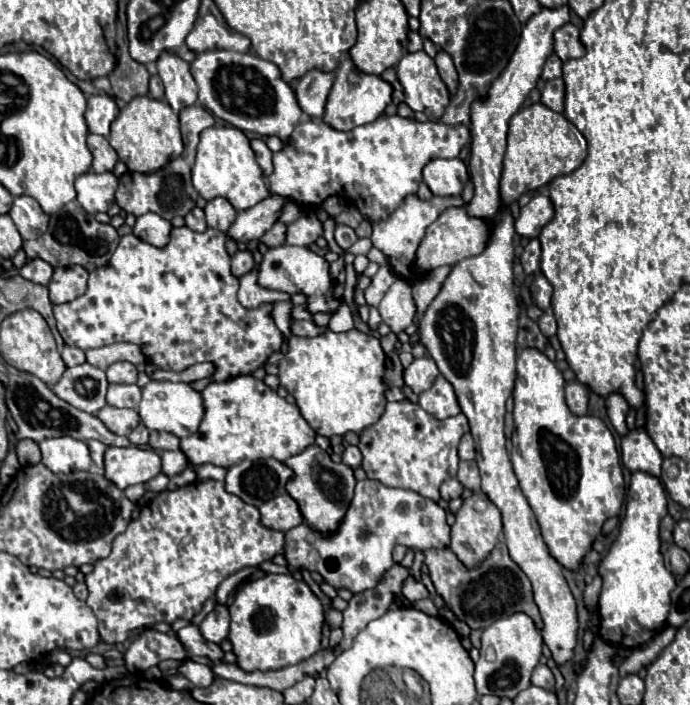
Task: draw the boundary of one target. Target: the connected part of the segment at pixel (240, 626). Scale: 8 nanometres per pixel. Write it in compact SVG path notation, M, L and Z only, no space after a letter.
M265 575L257 581L247 583L243 589L237 591L233 605L229 607L229 613L231 613L229 641L233 643L233 653L237 655L237 665L245 671L255 671L255 669L269 671L269 669L297 665L321 649L325 607L305 581L297 581L291 575Z

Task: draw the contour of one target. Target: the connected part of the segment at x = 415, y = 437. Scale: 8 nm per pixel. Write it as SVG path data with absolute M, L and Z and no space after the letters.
M409 399L387 403L381 419L361 431L359 451L363 453L363 469L369 479L377 479L387 487L411 489L427 499L439 501L439 485L457 475L457 445L467 431L469 425L463 413L441 421Z

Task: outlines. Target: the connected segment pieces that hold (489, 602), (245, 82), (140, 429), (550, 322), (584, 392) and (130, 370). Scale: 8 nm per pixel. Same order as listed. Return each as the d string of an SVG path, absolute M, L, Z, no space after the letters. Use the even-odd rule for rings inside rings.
M503 541L495 545L491 555L477 569L467 569L453 555L451 549L425 549L423 555L425 555L425 565L429 569L429 577L437 593L445 599L451 611L471 629L489 627L493 621L517 611L525 611L535 619L537 627L541 627L541 617L531 595L531 583L527 575L521 571L521 567L517 567L517 563L511 561Z
M205 51L191 63L191 73L199 87L199 103L241 131L259 133L263 137L275 135L287 143L295 123L299 123L303 115L293 89L281 79L277 65L253 53Z
M139 423L139 425L131 431L129 441L131 441L133 445L143 445L143 443L147 443L147 441L149 441L149 431L147 431L147 427L145 427L143 423Z
M543 311L543 315L539 317L539 327L541 327L541 333L545 337L553 337L557 333L557 323L555 323L555 317L553 317L553 311Z
M569 381L565 383L565 399L569 409L575 415L585 415L587 413L587 401L589 401L589 389L587 385L579 381Z
M127 361L113 363L107 369L107 379L109 379L109 383L125 383L125 385L137 383L137 367Z

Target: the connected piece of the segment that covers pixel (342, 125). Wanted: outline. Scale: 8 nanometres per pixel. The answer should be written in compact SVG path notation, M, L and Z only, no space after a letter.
M347 57L335 71L335 83L325 105L323 121L337 131L351 131L353 127L371 123L383 115L385 107L391 103L391 93L393 87L387 81L383 81L379 75L369 75L359 71L353 65L353 61Z

